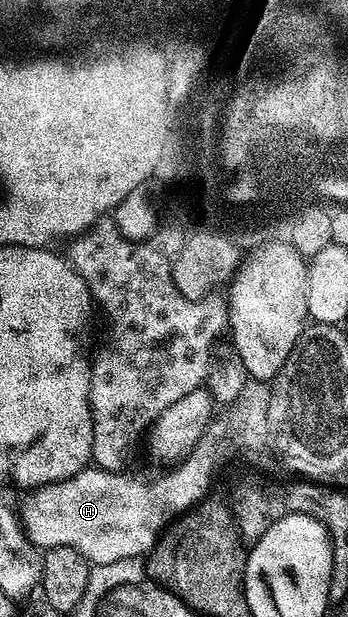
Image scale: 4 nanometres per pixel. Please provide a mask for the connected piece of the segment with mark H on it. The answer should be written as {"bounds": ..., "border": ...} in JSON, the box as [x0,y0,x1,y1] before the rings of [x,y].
{"bounds":[22,429,228,565],"border":[[[210,429],[204,445],[196,445],[196,461],[175,462],[165,473],[157,477],[144,478],[139,472],[121,471],[111,473],[105,469],[83,469],[65,481],[41,485],[31,494],[32,497],[24,505],[22,522],[29,540],[41,550],[54,547],[74,547],[92,565],[115,563],[119,560],[128,560],[131,557],[143,558],[156,546],[156,540],[161,533],[176,520],[182,513],[187,513],[194,505],[200,504],[209,496],[208,488],[214,485],[212,478],[212,465],[224,457],[224,449],[228,449],[228,433]]]}

